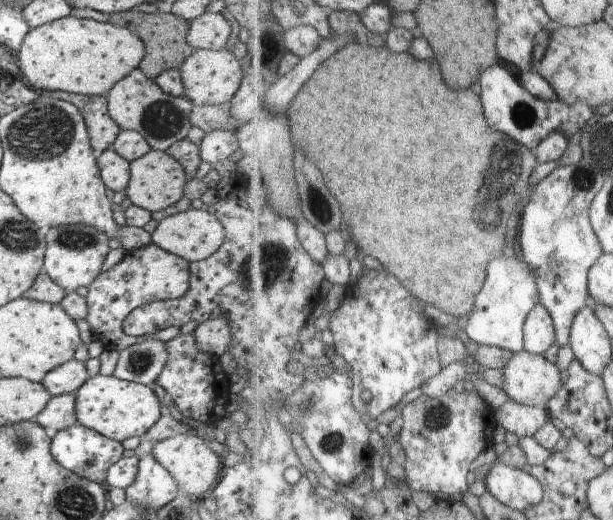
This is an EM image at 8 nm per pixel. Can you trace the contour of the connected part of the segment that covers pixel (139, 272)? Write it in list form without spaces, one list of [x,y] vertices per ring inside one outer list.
[[[152,242],[147,246],[126,252],[123,259],[111,269],[102,272],[88,287],[86,321],[94,332],[95,340],[105,344],[109,350],[129,348],[141,342],[125,334],[124,320],[137,306],[153,301],[167,301],[184,295],[190,287],[190,263],[159,248]]]

